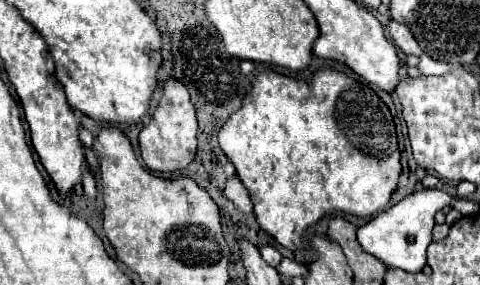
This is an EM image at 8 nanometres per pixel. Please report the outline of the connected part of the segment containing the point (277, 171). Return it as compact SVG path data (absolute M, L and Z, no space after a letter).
M333 68L315 72L311 84L303 82L303 80L293 80L293 78L283 76L279 72L273 72L273 70L261 72L255 78L251 94L247 94L247 98L243 100L243 110L237 110L235 114L231 114L231 118L223 124L223 128L219 132L219 144L221 144L221 150L227 154L227 158L233 162L239 180L249 190L249 196L253 202L253 212L255 212L259 226L291 252L305 248L305 236L307 236L309 228L313 224L317 224L329 212L343 212L343 214L351 214L357 218L369 218L369 216L379 214L387 206L387 202L391 200L391 194L395 192L397 182L399 182L399 174L401 174L401 162L399 162L401 156L399 156L395 124L393 124L389 108L379 100L379 96L369 86L359 84L357 80L353 80L353 78L349 78L343 72L337 72Z

